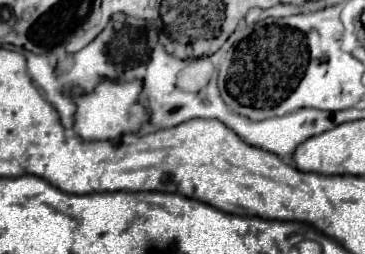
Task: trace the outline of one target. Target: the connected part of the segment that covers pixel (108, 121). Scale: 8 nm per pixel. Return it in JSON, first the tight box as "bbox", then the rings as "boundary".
{"bbox":[75,81,145,141],"boundary":[[[103,81],[93,93],[77,95],[77,113],[75,113],[75,131],[85,141],[109,139],[117,141],[125,133],[137,133],[141,123],[145,121],[145,109],[139,101],[141,83],[111,83]]]}

